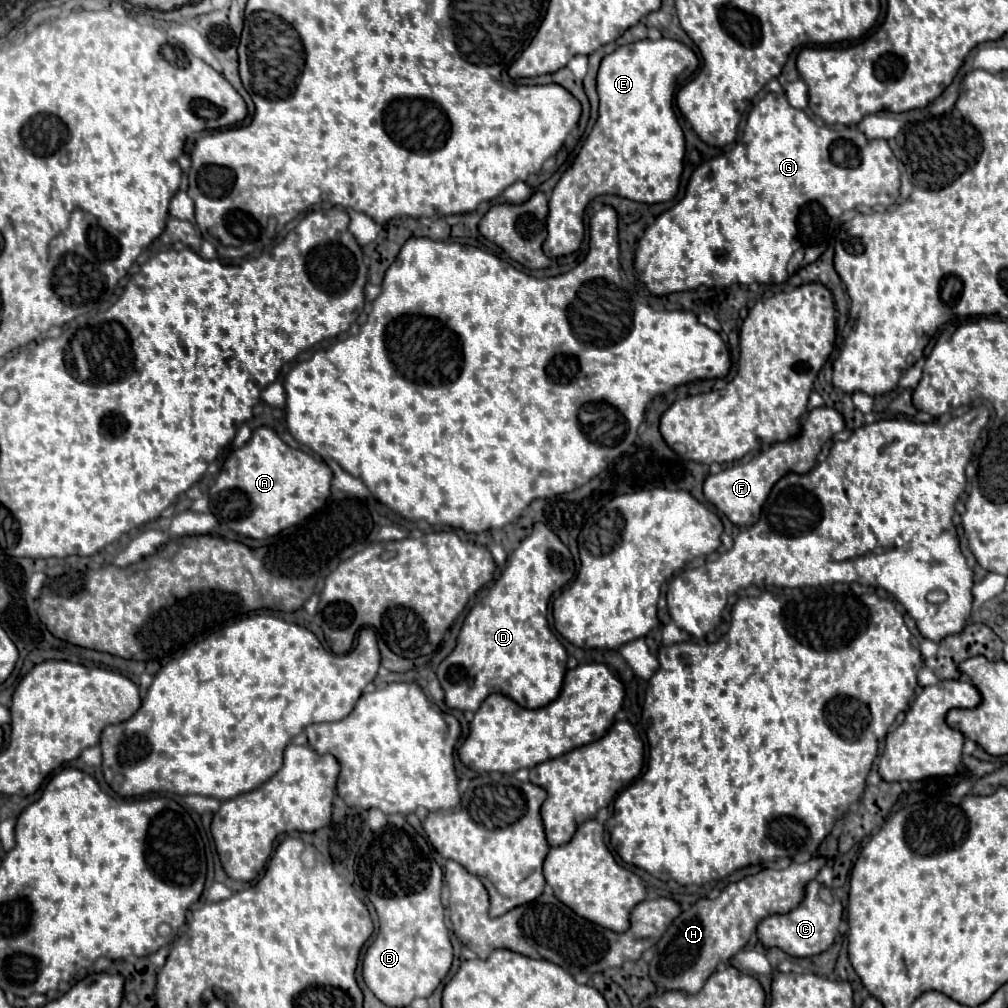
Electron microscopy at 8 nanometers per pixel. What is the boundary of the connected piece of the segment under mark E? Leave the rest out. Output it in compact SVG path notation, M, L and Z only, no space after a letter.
M664 37L658 41L642 39L622 45L602 59L596 83L600 97L598 119L590 135L586 137L582 149L578 151L574 163L562 173L548 201L548 217L546 217L548 237L542 245L546 255L548 253L552 257L570 255L580 247L580 241L584 237L582 213L586 205L598 195L612 193L638 203L662 203L670 201L676 195L684 161L684 133L676 121L672 109L672 97L682 81L680 73L694 73L696 69L698 69L698 57L694 55L694 51L680 41Z

